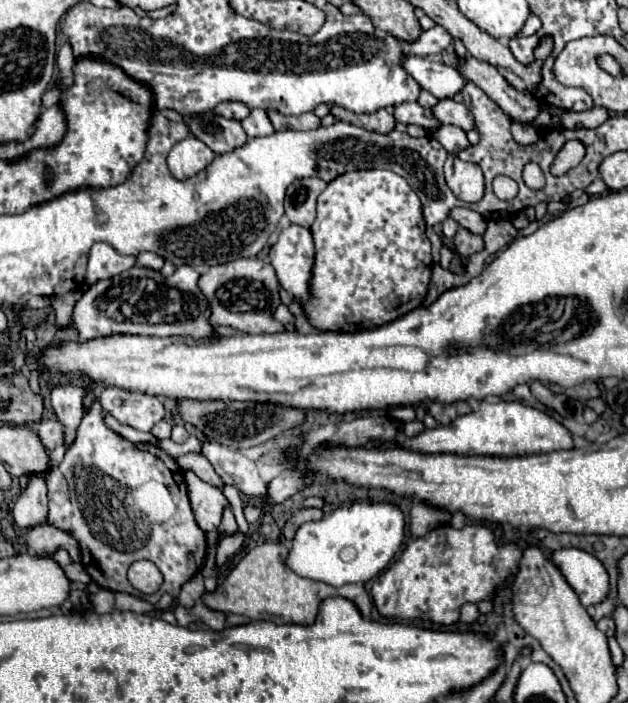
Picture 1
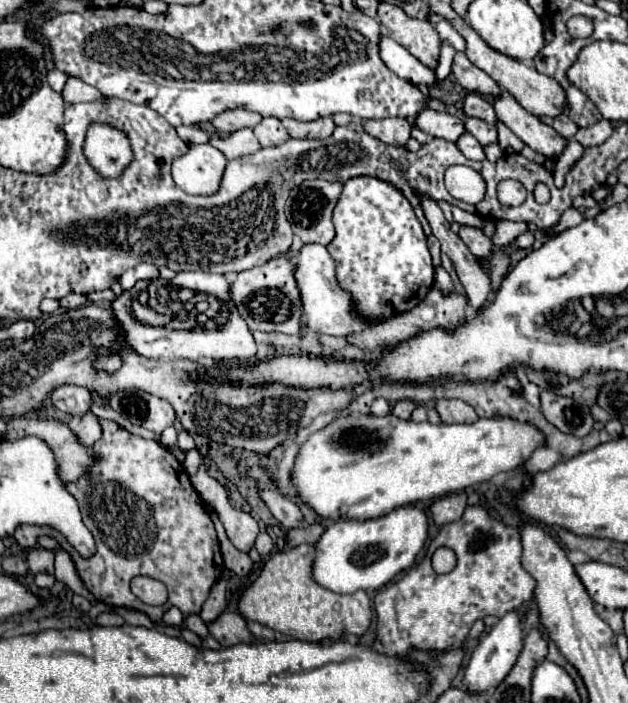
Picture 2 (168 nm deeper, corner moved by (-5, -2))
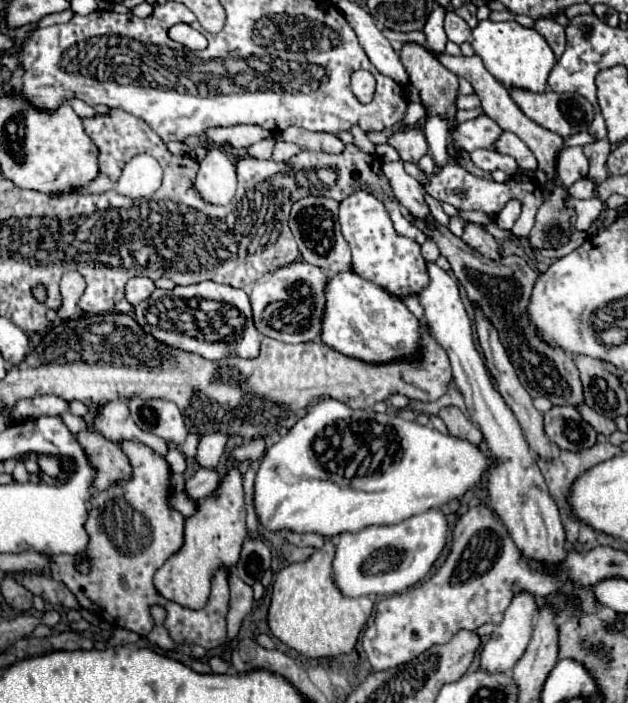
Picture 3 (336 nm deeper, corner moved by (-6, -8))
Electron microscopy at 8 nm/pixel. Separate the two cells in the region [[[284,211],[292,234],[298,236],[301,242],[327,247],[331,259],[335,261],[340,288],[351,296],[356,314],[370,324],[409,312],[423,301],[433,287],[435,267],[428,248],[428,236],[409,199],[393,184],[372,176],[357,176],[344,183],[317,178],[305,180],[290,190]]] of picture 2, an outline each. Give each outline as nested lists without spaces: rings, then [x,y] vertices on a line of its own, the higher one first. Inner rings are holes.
[[[357,176],[356,178],[351,178],[350,180],[347,180],[347,182],[342,183],[342,185],[342,192],[332,213],[335,237],[333,237],[333,240],[326,246],[331,259],[335,261],[336,278],[340,288],[345,290],[351,296],[351,301],[353,302],[356,314],[367,320],[370,324],[387,321],[387,319],[394,318],[394,316],[409,312],[409,310],[417,306],[417,304],[422,302],[425,296],[427,296],[429,290],[433,287],[435,279],[435,267],[428,248],[428,236],[426,236],[422,224],[420,224],[419,219],[417,219],[417,216],[415,215],[413,205],[401,190],[380,178],[374,178],[372,176]]]
[[[317,178],[305,180],[299,186],[294,186],[290,190],[289,197],[286,200],[286,208],[284,209],[286,218],[289,219],[292,227],[292,234],[298,236],[304,244],[319,243],[323,246],[329,245],[329,242],[335,237],[332,213],[342,189],[341,182],[329,182]]]

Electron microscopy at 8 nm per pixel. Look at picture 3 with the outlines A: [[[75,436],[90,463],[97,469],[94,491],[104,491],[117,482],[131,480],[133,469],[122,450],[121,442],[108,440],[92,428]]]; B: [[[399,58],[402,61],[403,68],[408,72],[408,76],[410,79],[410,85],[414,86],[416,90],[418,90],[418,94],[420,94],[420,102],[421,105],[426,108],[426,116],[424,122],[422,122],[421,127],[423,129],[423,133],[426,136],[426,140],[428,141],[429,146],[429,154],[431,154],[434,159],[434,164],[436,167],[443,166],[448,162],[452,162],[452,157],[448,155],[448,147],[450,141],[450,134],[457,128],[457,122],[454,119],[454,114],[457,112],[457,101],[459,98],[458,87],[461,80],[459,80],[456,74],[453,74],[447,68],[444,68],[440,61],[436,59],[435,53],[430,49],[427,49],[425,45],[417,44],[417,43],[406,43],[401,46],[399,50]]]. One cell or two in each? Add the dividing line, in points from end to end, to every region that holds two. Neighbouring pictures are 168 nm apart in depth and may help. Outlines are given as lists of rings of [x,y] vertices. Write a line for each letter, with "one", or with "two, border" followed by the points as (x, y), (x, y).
A: one
B: two, border (425, 119), (434, 115), (441, 115), (448, 122), (448, 131), (450, 133)

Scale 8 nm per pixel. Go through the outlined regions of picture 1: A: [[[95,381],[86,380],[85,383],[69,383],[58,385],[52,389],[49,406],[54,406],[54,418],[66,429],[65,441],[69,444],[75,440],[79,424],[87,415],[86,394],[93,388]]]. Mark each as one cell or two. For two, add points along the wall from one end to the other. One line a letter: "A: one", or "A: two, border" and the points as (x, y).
A: one

